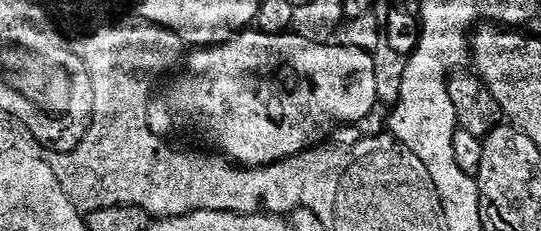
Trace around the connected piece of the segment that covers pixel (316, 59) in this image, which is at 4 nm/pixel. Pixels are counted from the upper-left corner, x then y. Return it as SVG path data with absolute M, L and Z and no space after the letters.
M241 31L232 40L224 42L223 45L211 47L200 47L196 53L187 58L183 66L184 74L177 79L173 85L168 85L164 90L157 92L149 103L149 125L161 139L171 138L171 133L193 133L196 137L201 137L205 141L205 146L219 151L229 161L238 166L262 166L272 165L275 161L285 161L288 157L296 157L300 153L307 153L309 149L319 146L323 137L327 138L332 130L339 125L350 125L363 122L363 117L368 117L372 113L372 108L377 108L378 86L374 75L374 59L367 49L356 49L354 46L341 43L320 44L318 42L308 42L304 38L288 33L261 33L259 31Z

